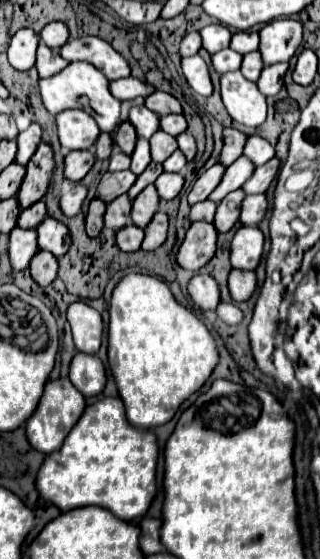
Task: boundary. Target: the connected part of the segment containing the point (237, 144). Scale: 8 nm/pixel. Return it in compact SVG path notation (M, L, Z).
M224 129L224 147L222 147L222 155L220 155L220 163L222 165L232 165L244 151L244 143L246 143L248 135L244 135L238 129Z

